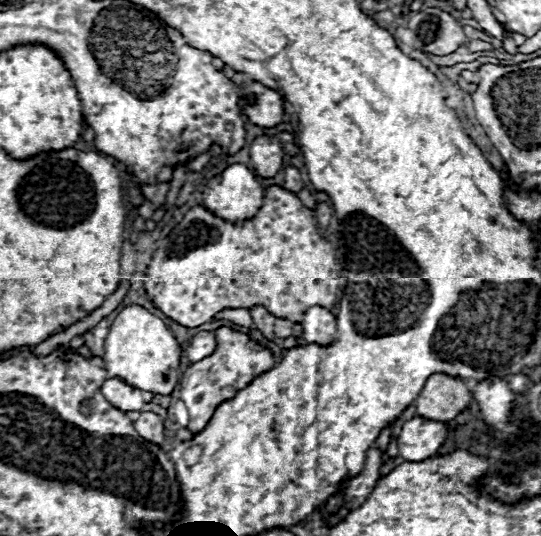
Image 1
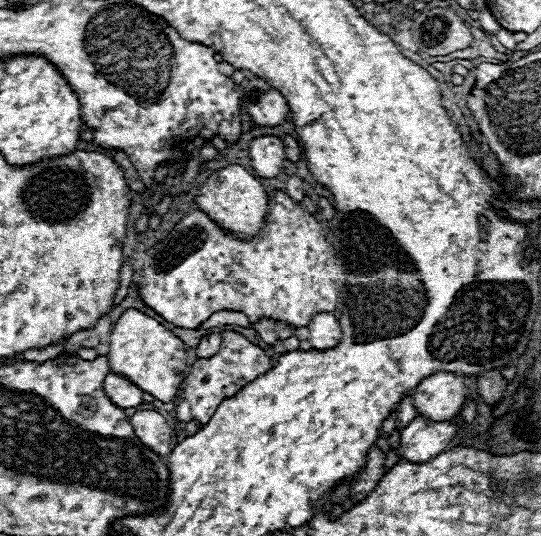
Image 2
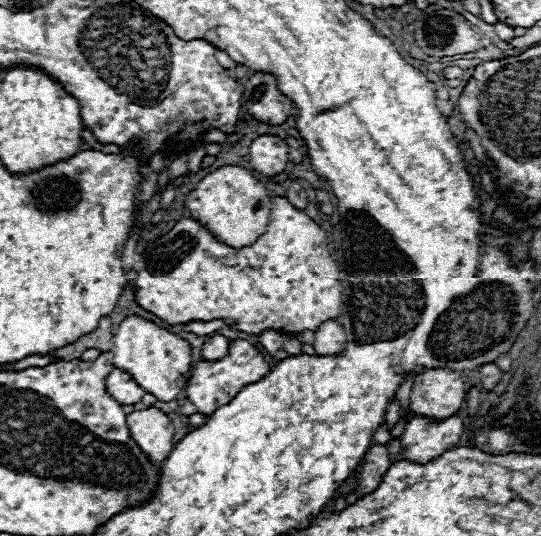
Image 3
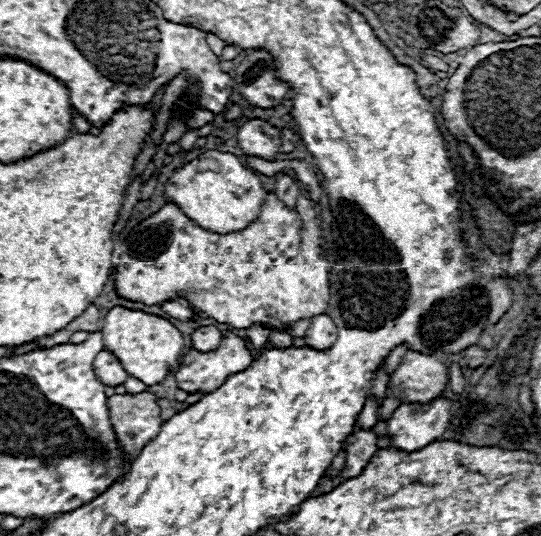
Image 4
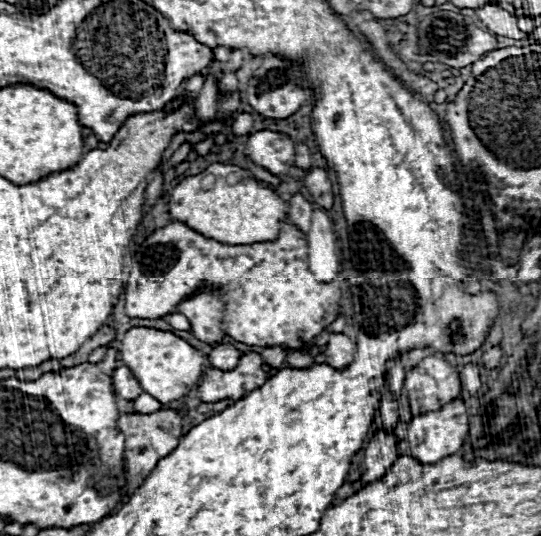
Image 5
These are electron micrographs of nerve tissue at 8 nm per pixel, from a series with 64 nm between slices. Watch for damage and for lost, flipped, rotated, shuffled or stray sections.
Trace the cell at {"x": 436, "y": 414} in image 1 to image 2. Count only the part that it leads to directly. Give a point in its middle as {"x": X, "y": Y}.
{"x": 440, "y": 397}

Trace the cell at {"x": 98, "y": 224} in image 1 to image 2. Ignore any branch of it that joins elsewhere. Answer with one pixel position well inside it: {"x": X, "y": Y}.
{"x": 9, "y": 259}

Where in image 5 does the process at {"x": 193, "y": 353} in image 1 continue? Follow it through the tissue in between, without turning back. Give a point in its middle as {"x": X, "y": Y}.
{"x": 225, "y": 357}

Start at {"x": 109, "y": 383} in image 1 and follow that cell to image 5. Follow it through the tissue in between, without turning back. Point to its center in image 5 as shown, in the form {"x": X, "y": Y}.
{"x": 123, "y": 381}

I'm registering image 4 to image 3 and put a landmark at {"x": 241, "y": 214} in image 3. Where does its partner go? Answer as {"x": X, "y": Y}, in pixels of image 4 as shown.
{"x": 229, "y": 200}

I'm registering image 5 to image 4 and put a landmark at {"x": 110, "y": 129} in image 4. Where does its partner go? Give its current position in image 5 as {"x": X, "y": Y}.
{"x": 121, "y": 145}

